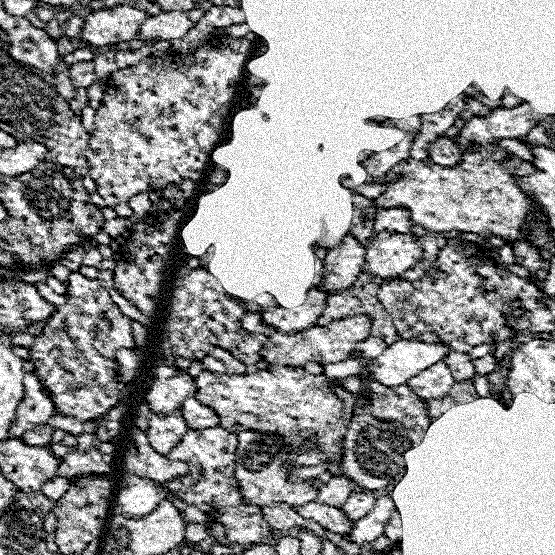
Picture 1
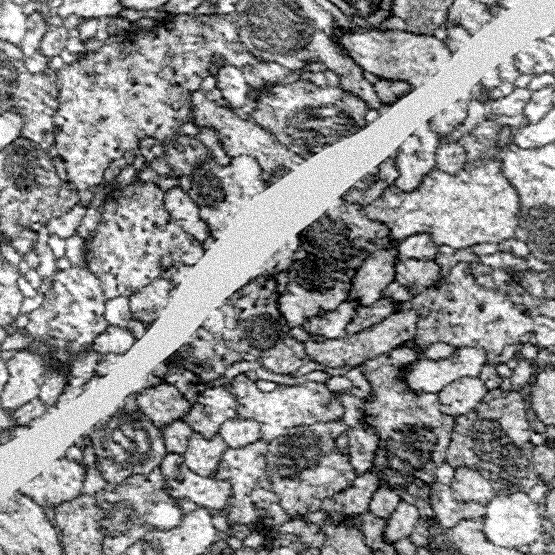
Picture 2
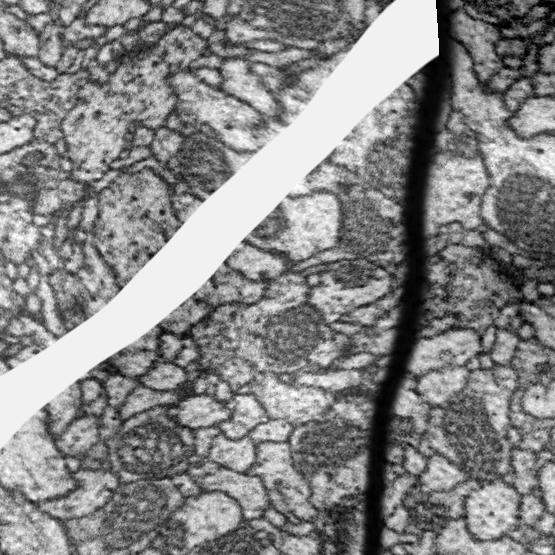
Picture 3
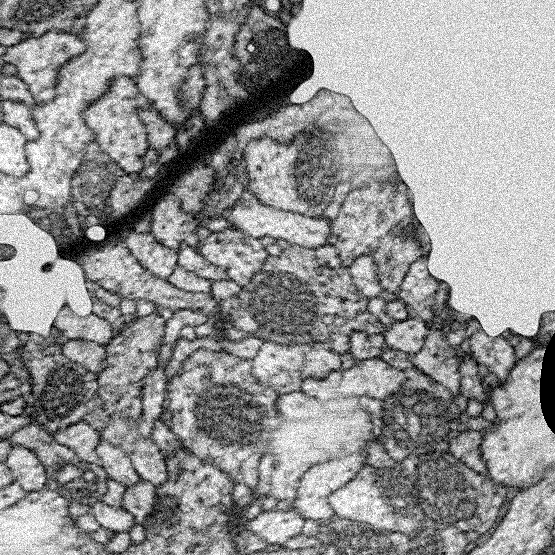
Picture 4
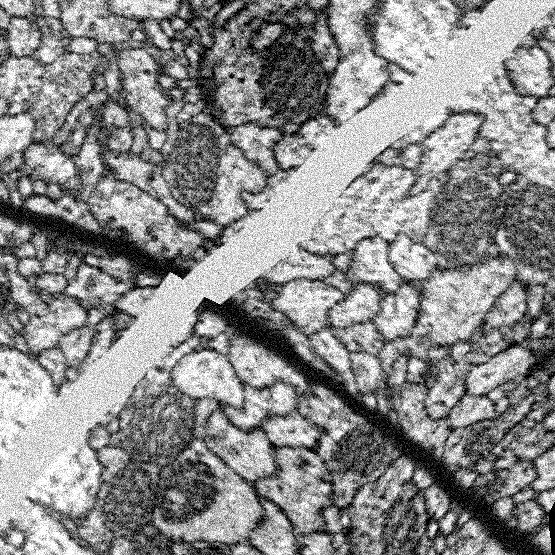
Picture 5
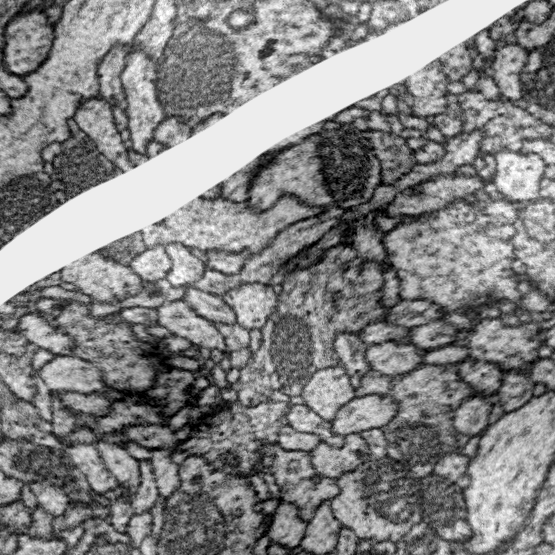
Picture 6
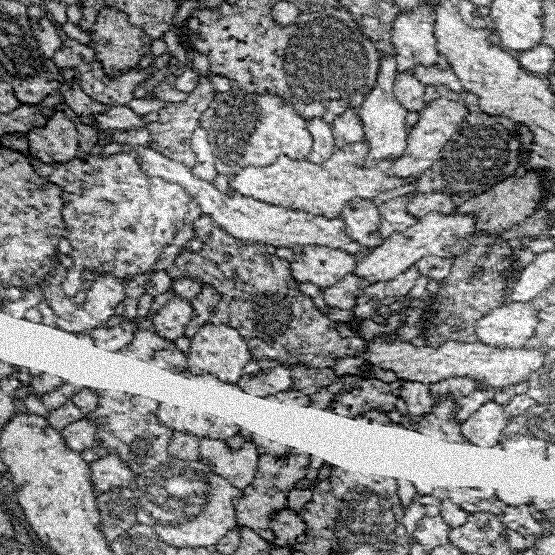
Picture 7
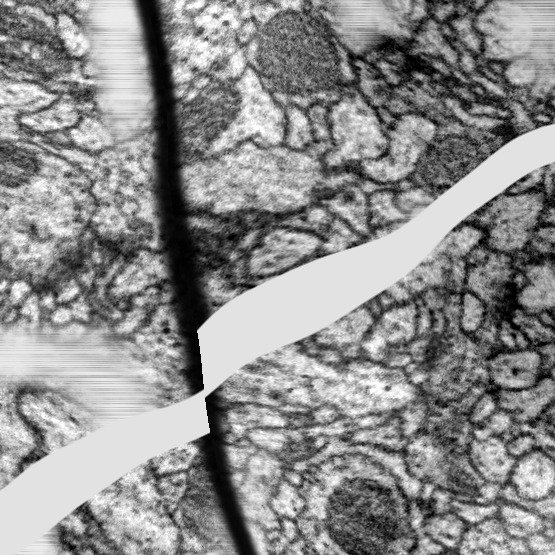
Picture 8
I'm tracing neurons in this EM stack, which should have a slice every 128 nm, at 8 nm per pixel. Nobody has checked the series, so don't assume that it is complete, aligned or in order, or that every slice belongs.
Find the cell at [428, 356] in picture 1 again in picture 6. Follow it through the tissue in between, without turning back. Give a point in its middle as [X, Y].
[48, 339]

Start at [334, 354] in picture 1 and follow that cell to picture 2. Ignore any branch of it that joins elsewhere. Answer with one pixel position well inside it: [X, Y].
[365, 346]

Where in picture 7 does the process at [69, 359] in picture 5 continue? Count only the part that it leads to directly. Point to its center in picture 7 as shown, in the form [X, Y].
[106, 341]

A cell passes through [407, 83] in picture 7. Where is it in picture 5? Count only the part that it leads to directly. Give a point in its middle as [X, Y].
[410, 154]

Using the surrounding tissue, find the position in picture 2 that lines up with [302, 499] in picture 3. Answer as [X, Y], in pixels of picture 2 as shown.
[282, 503]

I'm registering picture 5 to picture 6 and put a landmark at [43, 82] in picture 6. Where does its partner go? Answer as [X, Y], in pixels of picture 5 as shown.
[513, 105]

